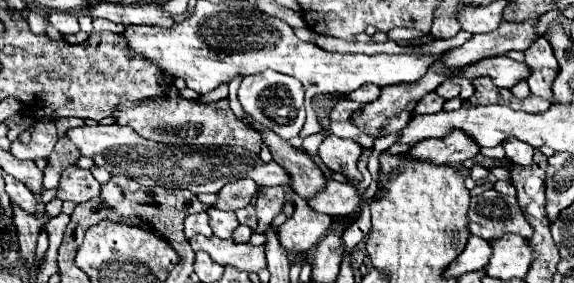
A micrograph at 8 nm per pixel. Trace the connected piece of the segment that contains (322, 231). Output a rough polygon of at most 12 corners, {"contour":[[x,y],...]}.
{"contour":[[292,191],[296,210],[280,226],[288,252],[308,252],[332,226]]}

